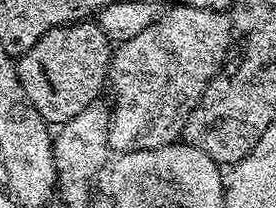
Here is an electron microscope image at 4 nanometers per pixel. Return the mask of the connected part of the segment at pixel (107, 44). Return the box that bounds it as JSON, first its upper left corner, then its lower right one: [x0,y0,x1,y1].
[16,20,113,127]

